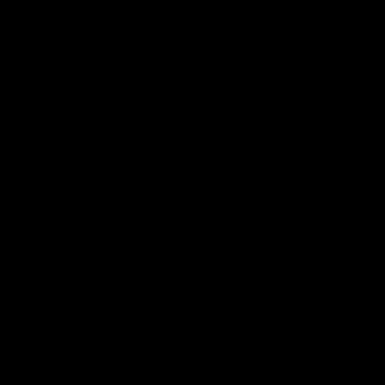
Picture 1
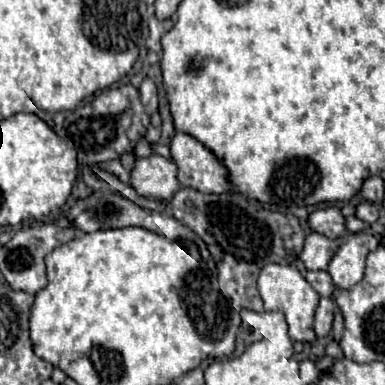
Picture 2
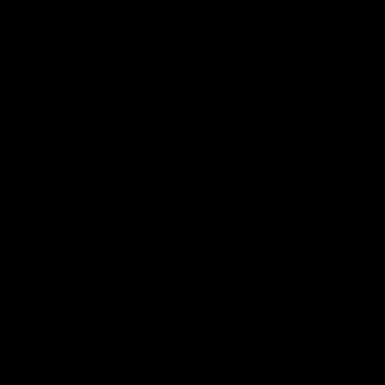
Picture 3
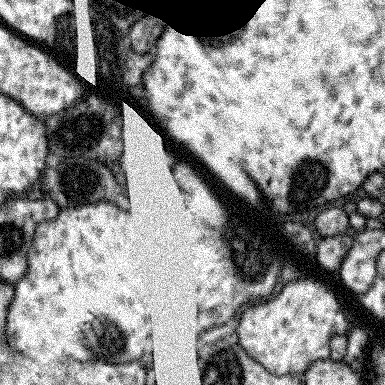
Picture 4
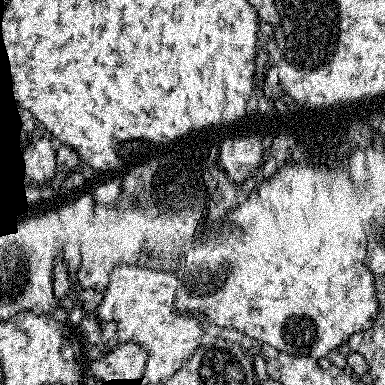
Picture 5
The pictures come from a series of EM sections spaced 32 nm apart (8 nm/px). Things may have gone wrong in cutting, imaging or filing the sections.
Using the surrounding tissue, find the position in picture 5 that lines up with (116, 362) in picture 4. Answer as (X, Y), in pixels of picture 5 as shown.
(292, 352)

